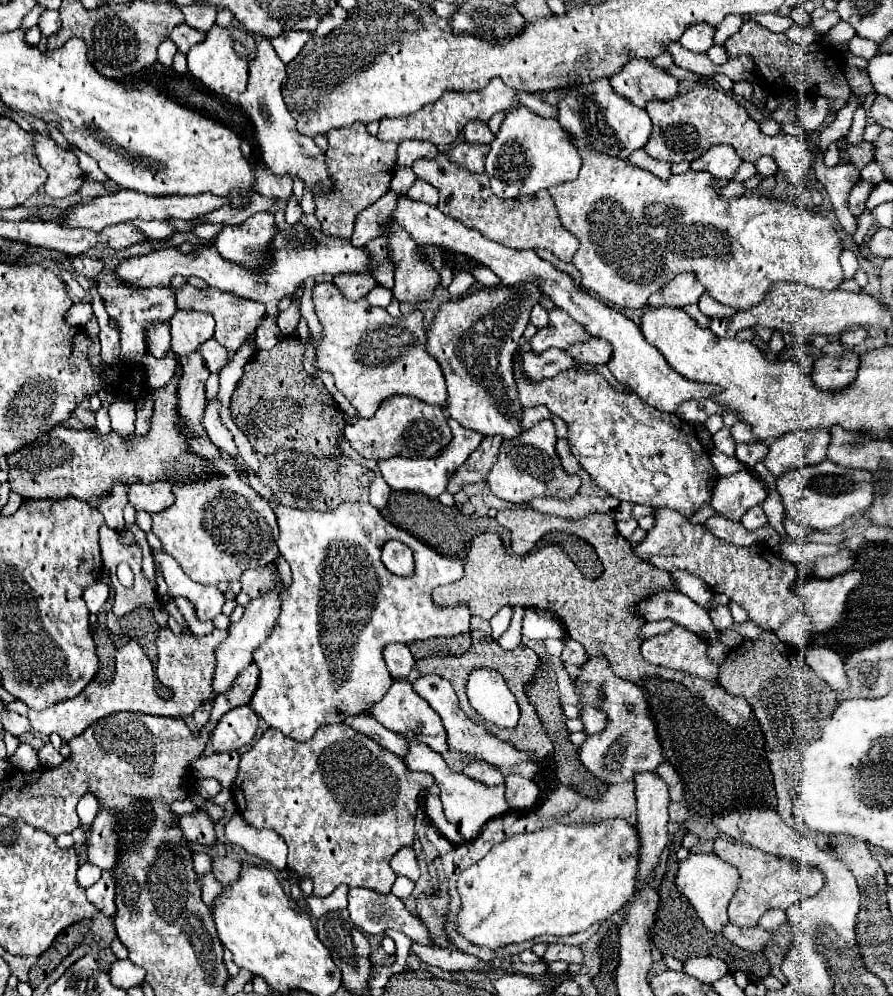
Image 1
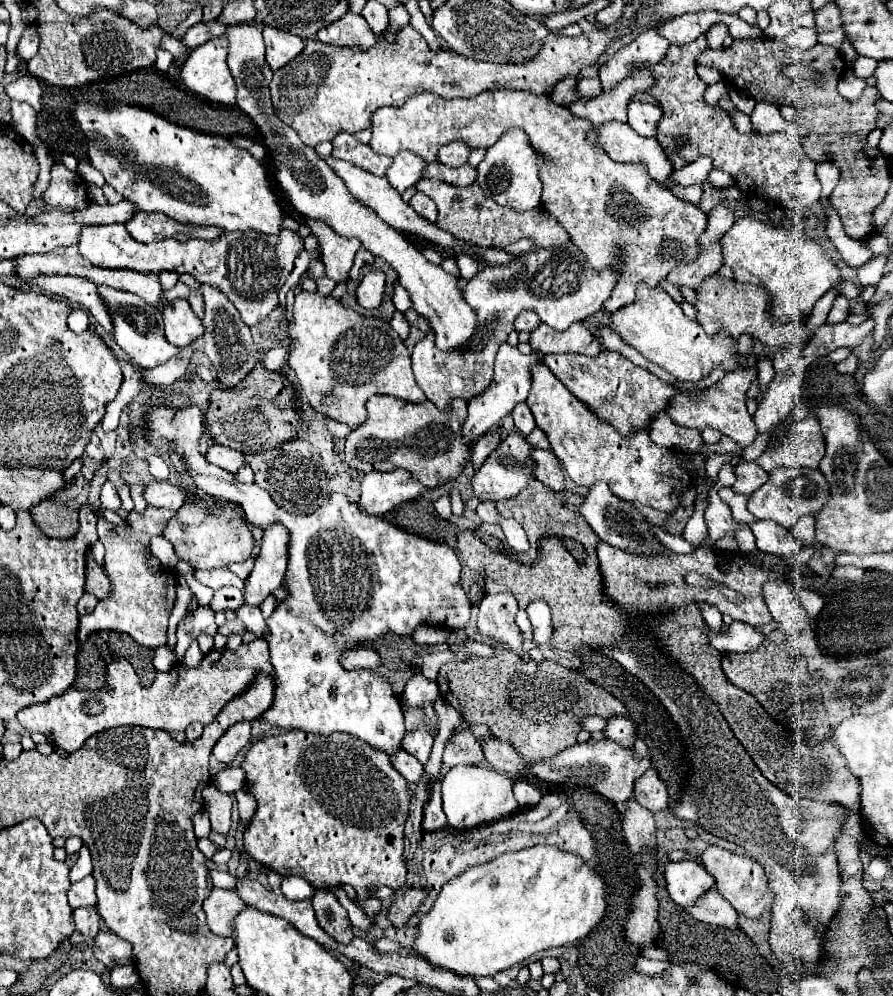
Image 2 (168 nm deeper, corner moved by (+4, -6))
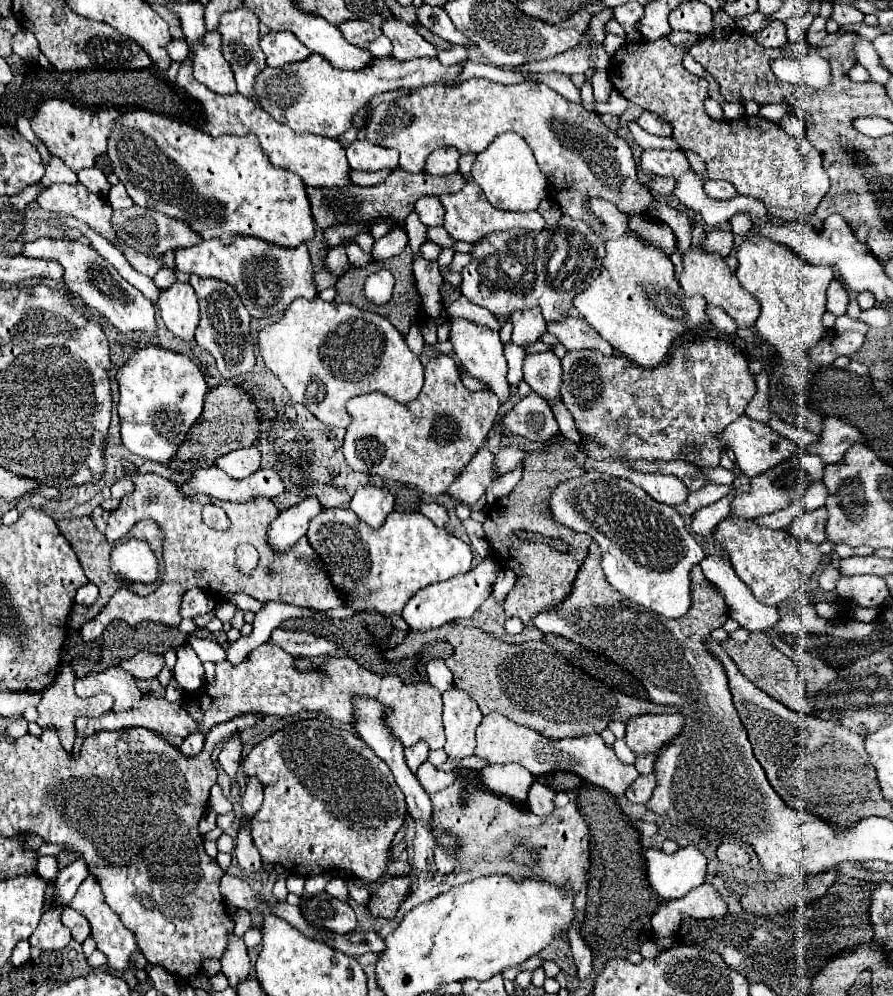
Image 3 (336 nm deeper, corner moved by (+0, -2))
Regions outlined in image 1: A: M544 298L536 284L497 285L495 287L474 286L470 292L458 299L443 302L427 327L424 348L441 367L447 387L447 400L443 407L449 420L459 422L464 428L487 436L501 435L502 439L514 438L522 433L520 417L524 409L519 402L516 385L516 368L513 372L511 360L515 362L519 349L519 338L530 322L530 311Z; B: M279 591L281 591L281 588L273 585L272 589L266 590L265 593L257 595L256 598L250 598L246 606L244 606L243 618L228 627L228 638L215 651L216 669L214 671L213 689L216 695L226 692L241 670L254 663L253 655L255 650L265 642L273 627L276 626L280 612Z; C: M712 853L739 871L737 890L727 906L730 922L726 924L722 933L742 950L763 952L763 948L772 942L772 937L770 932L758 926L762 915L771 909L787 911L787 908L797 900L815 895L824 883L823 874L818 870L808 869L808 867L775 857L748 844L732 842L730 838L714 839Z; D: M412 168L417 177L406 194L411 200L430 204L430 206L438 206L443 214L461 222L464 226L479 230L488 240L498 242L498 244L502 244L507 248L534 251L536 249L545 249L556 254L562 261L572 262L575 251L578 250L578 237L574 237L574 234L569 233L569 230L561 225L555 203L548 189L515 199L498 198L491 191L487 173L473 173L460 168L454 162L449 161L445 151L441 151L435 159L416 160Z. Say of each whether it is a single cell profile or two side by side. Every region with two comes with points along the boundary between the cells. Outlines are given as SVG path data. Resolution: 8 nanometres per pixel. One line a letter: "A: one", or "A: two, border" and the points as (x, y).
A: one
B: one
C: two, border (730, 922), (743, 926), (757, 925)
D: two, border (416, 180), (427, 181), (436, 188), (438, 191), (436, 205)

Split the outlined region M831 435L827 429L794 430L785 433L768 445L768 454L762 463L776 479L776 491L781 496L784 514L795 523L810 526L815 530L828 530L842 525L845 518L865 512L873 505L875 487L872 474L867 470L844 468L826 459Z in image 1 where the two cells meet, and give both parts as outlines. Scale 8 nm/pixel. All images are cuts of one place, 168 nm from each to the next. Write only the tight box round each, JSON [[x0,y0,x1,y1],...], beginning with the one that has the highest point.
[[762,429,831,478],[776,459,875,530]]

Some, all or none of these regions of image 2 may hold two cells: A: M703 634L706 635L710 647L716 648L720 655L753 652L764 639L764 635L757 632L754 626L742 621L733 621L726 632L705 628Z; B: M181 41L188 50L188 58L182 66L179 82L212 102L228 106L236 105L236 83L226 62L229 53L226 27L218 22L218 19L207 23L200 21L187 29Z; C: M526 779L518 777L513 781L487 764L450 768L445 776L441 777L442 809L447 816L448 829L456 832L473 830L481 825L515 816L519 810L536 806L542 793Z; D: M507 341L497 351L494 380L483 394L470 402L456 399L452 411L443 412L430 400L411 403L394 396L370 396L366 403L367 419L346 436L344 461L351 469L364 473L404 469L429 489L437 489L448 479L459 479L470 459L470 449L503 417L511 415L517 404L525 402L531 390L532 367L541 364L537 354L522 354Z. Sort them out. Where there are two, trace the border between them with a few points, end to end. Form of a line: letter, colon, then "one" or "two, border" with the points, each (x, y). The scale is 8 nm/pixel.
A: one
B: two, border (225, 35), (222, 34), (208, 39), (204, 43), (188, 50)
C: two, border (514, 781), (512, 793), (519, 809)
D: two, border (468, 403), (465, 419), (460, 426), (460, 433), (465, 440), (464, 442), (470, 448)

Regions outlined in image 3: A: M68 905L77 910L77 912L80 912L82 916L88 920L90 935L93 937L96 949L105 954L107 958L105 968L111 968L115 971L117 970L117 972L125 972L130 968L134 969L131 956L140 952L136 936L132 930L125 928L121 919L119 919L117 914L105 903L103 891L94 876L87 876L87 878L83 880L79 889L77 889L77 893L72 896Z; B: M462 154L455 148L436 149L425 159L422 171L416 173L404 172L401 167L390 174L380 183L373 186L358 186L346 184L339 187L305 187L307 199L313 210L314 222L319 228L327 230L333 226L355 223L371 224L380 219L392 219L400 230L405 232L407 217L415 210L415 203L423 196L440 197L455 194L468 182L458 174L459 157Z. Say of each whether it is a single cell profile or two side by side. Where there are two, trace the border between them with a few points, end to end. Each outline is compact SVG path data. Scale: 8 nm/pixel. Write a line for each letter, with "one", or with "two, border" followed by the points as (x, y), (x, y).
A: one
B: two, border (421, 171), (436, 176), (446, 175), (454, 171), (457, 172)

